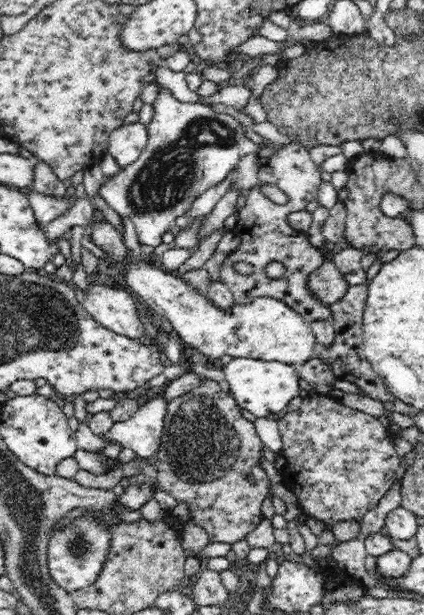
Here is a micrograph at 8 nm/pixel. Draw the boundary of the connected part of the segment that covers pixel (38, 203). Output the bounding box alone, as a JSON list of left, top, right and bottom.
[23,188,75,227]

